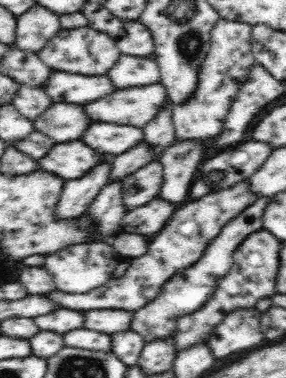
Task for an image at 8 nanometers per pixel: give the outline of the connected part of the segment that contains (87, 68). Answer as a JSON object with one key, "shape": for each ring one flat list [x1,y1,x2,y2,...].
{"shape":[[89,28,61,29,39,51,41,61,53,70,83,74,86,76,106,75,122,55,111,36]]}

